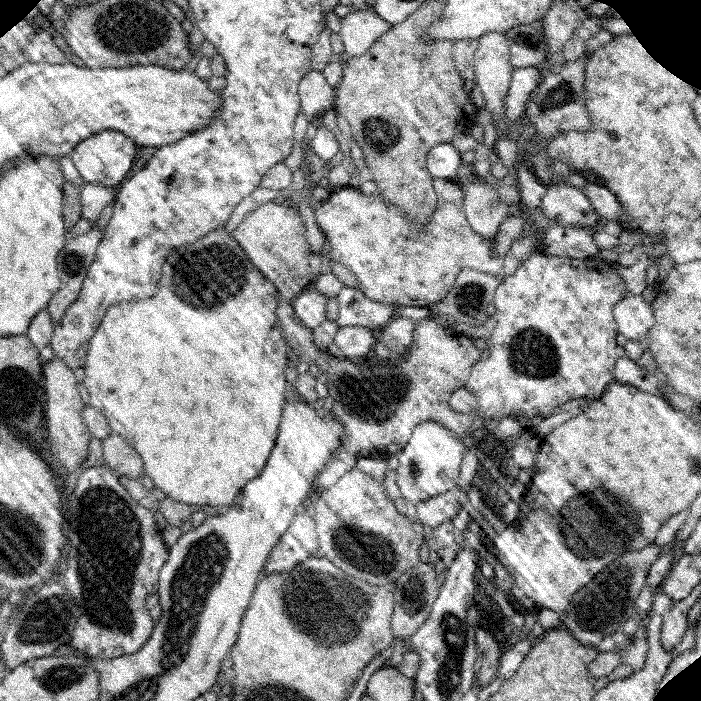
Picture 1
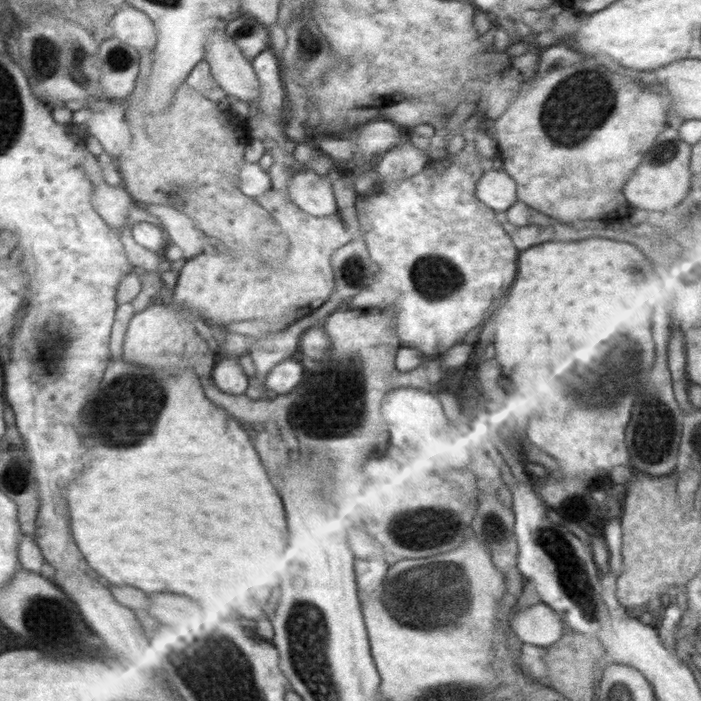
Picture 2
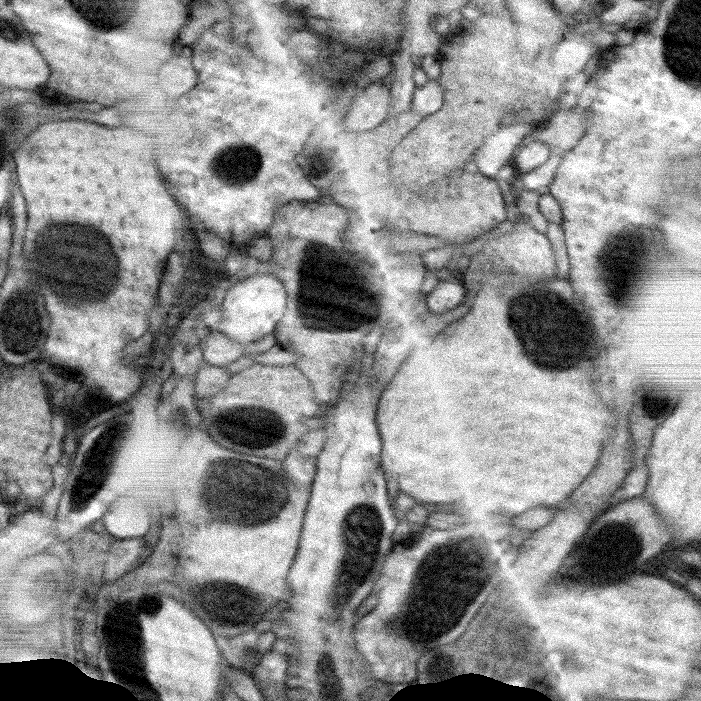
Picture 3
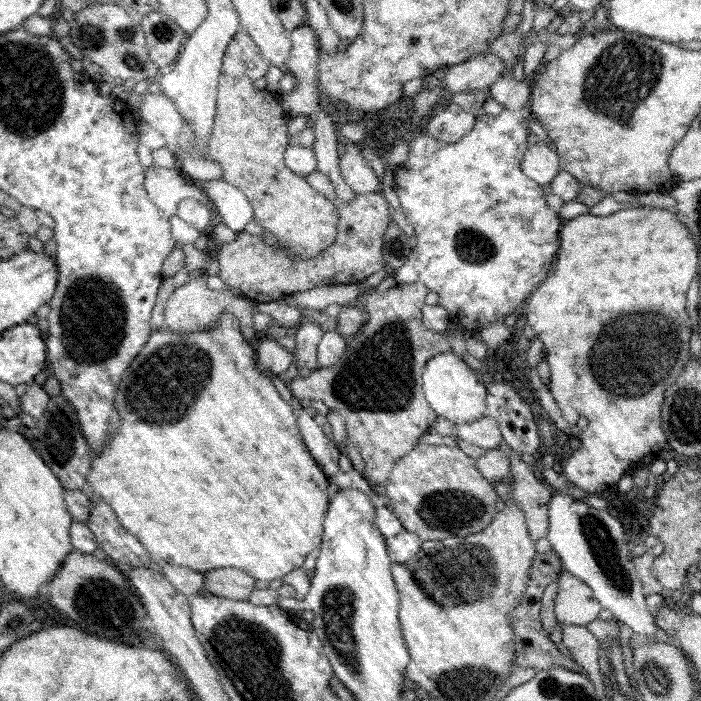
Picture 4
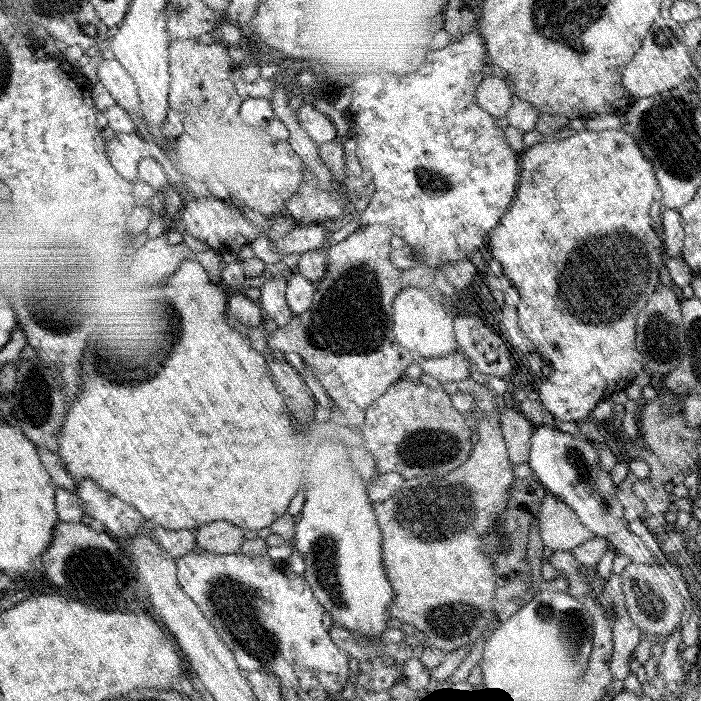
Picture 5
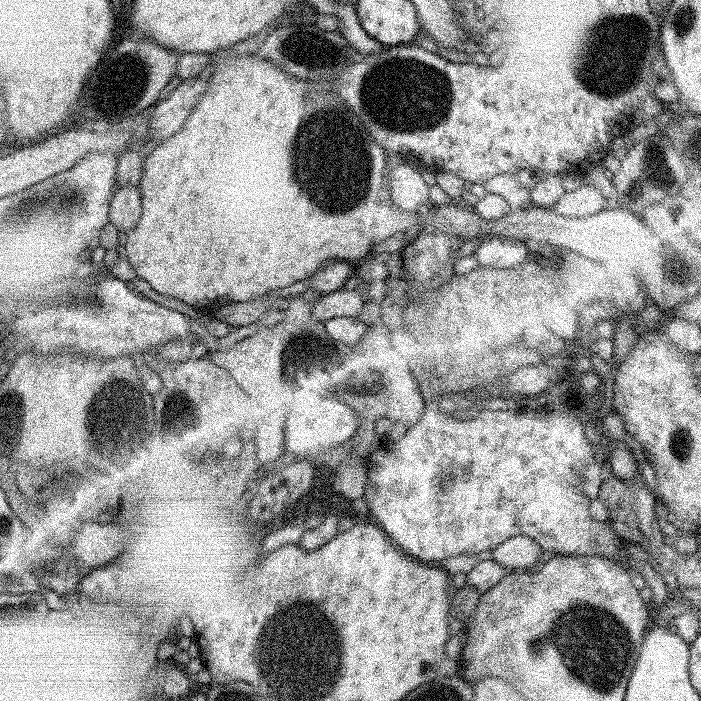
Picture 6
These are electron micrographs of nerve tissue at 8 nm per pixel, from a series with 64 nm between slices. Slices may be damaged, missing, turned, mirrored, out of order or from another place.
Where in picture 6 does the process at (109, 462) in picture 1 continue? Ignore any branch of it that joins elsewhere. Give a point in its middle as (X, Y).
(126, 209)

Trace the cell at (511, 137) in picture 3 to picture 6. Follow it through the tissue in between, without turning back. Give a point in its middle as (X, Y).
(497, 254)

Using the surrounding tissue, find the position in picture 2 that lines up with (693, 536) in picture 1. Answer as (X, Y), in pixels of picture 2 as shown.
(684, 320)

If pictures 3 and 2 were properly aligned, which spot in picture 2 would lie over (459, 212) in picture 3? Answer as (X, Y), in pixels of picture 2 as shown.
(220, 295)

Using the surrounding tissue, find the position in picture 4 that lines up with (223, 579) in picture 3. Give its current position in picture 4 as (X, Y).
(477, 663)

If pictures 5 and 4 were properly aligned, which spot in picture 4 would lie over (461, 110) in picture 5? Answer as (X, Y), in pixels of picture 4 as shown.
(507, 176)

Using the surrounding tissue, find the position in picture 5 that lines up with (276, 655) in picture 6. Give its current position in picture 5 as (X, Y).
(605, 303)

